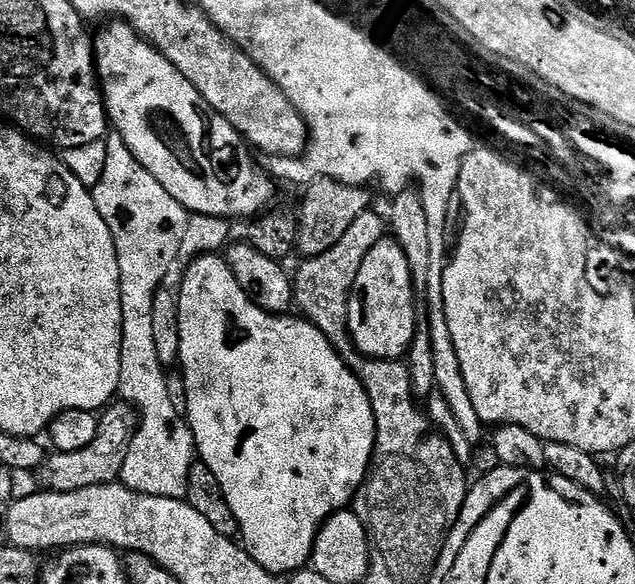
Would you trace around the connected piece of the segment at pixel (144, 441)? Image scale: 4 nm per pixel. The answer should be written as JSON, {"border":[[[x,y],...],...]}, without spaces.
{"border":[[[160,365],[157,372],[141,372],[135,378],[137,400],[134,400],[133,406],[138,412],[138,428],[131,439],[119,480],[125,487],[136,492],[142,492],[145,488],[143,478],[153,477],[153,485],[148,489],[152,497],[182,500],[187,497],[190,468],[197,458],[196,444],[188,421],[181,415],[178,403],[177,406],[175,404],[167,376],[166,369],[163,365]]]}

